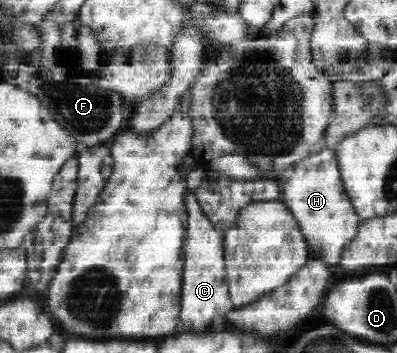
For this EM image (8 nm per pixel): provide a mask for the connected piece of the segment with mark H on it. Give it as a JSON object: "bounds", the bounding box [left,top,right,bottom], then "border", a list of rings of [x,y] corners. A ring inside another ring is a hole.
{"bounds":[281,146,364,265],"border":[[[326,146],[319,152],[308,154],[291,170],[293,172],[288,173],[291,178],[283,184],[281,201],[289,207],[306,242],[320,254],[320,258],[330,265],[339,264],[364,220],[346,191],[335,147]]]}

